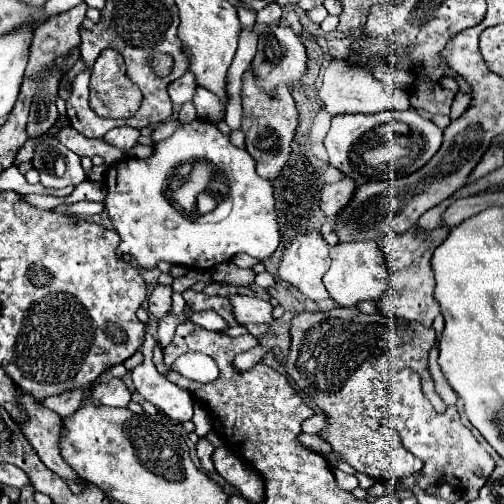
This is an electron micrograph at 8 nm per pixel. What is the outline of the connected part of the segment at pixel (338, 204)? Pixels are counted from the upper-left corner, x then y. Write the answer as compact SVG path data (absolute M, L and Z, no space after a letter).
M343 178L339 182L333 182L333 184L325 184L319 192L319 206L321 210L333 218L341 208L343 204L347 204L347 200L353 196L357 184L351 180L351 178Z

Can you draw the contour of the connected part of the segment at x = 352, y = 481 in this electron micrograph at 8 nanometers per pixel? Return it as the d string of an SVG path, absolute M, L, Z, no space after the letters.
M337 472L335 478L337 478L337 484L339 484L343 490L347 490L347 492L351 492L351 490L355 490L355 488L359 486L359 482L357 482L355 476L349 476L349 474L343 474L343 472Z

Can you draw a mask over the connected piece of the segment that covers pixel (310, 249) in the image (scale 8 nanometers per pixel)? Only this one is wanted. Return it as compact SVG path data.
M319 230L297 234L283 252L279 278L295 286L303 296L319 302L327 298L323 274L329 270L331 258L327 242Z

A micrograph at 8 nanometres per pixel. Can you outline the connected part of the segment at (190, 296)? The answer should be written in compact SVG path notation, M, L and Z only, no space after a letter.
M185 290L183 298L187 302L187 306L191 308L191 312L203 312L203 310L215 310L219 316L223 316L229 326L235 326L235 320L231 318L231 306L227 304L227 298L219 298L219 296L207 296L203 292L195 292L195 290Z

